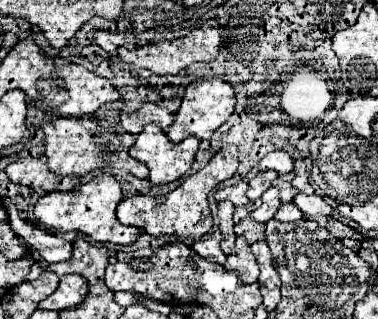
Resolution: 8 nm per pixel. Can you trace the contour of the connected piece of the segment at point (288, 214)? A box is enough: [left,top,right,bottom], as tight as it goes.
[274,203,302,221]

